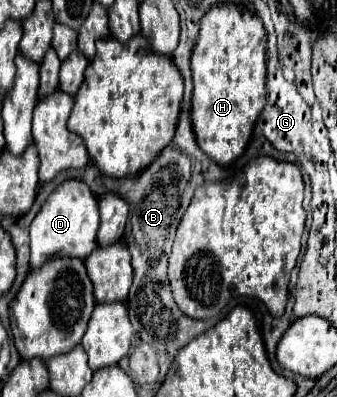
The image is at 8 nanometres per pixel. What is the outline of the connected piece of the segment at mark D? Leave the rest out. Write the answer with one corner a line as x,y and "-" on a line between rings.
79,179
63,181
43,203
37,217
31,223
31,267
41,267
45,261
57,255
85,259
95,247
95,235
99,227
97,197

